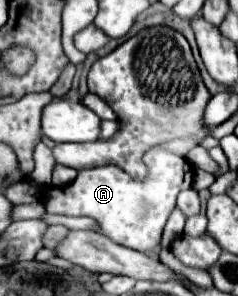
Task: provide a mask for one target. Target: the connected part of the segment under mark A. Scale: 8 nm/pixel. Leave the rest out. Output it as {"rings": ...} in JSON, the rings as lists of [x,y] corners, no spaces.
{"rings":[[[163,148],[147,152],[143,156],[143,162],[149,168],[149,176],[143,180],[131,178],[119,166],[97,166],[81,170],[73,184],[43,190],[45,210],[65,216],[89,216],[97,222],[99,234],[105,234],[111,242],[117,242],[119,246],[129,246],[139,252],[151,252],[159,246],[163,228],[175,208],[177,194],[181,192],[185,176],[193,170],[193,166],[187,164],[185,158]]]}

